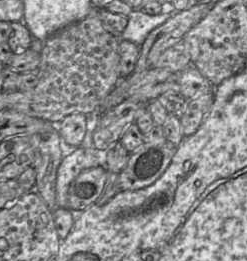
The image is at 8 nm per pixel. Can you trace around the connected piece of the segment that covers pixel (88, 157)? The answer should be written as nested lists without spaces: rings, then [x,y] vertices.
[[[67,148],[56,178],[56,202],[58,207],[68,207],[68,190],[72,181],[85,169],[106,166],[105,150],[97,148]]]

